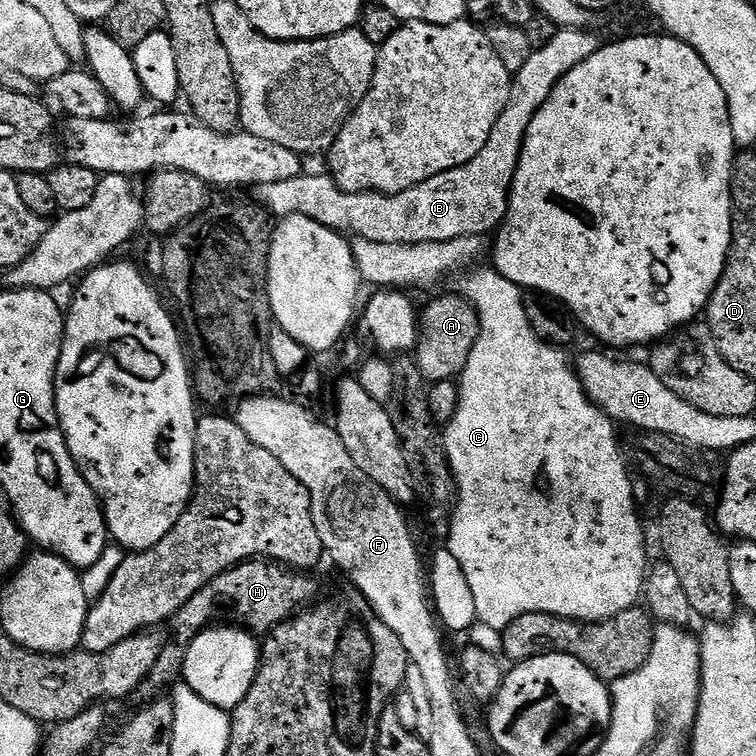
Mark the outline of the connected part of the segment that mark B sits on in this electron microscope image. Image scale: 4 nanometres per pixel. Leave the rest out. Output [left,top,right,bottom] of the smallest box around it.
[255,28,598,244]

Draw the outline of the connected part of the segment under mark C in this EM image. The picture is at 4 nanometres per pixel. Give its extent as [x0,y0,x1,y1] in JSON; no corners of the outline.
[443,266,650,630]

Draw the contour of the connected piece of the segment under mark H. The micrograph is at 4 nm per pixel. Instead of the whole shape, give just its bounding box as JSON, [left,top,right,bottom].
[134,558,320,706]

